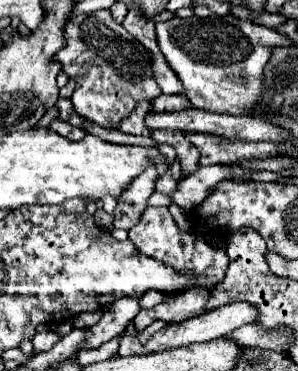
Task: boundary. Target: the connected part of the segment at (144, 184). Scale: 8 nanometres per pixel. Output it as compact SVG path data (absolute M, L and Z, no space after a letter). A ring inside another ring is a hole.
M149 166L141 176L137 176L133 180L133 184L119 196L117 200L117 208L113 212L113 226L115 228L123 228L129 230L133 228L133 224L137 224L141 212L147 208L147 198L153 194L155 190L155 178L157 172L153 170L153 166Z

